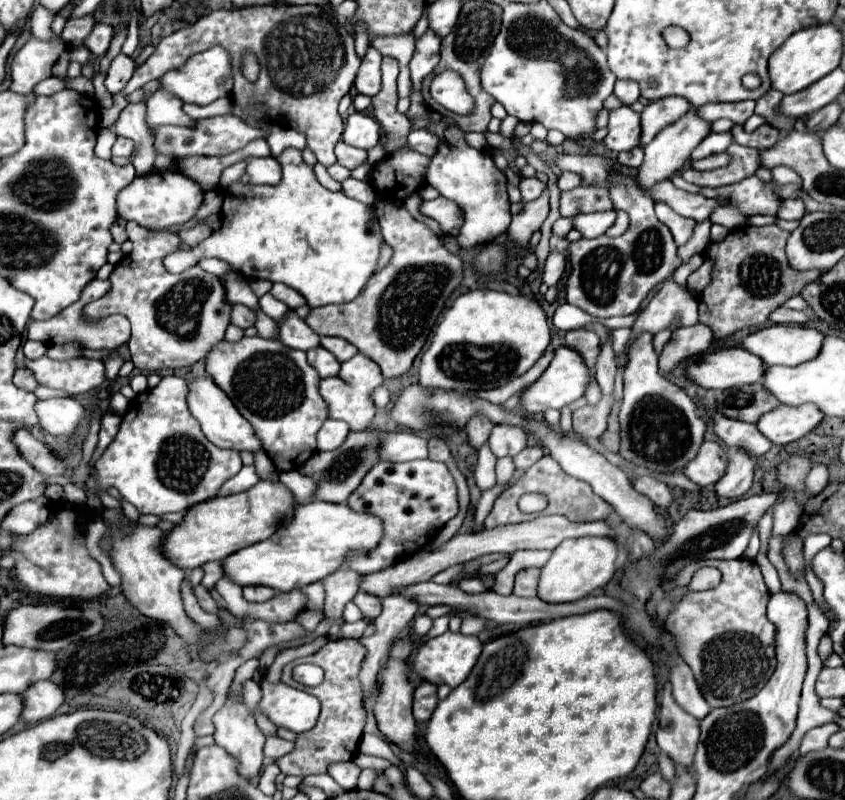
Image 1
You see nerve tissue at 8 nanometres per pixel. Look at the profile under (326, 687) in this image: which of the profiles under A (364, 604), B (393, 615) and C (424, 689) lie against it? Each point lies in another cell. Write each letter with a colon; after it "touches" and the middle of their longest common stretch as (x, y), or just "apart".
A: apart
B: touches (360, 667)
C: apart

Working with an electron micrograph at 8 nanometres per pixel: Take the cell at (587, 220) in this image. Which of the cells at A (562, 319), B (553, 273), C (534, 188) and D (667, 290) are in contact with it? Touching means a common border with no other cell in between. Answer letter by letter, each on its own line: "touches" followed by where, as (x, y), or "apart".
A: apart
B: apart
C: apart
D: apart

